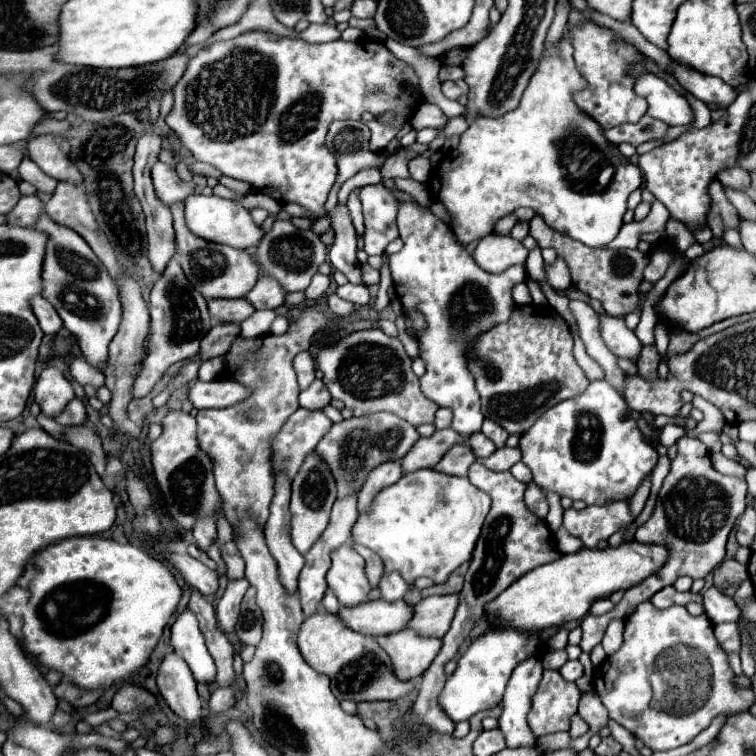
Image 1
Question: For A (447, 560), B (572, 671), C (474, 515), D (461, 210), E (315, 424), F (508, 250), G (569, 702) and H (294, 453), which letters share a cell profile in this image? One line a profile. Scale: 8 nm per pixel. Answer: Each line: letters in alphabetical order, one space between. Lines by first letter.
A C
B
D
E H
F
G

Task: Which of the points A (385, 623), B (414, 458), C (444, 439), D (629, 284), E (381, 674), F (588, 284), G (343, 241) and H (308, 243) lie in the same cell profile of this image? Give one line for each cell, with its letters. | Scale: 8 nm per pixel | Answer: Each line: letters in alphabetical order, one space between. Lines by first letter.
A
B C
D F
E
G
H

